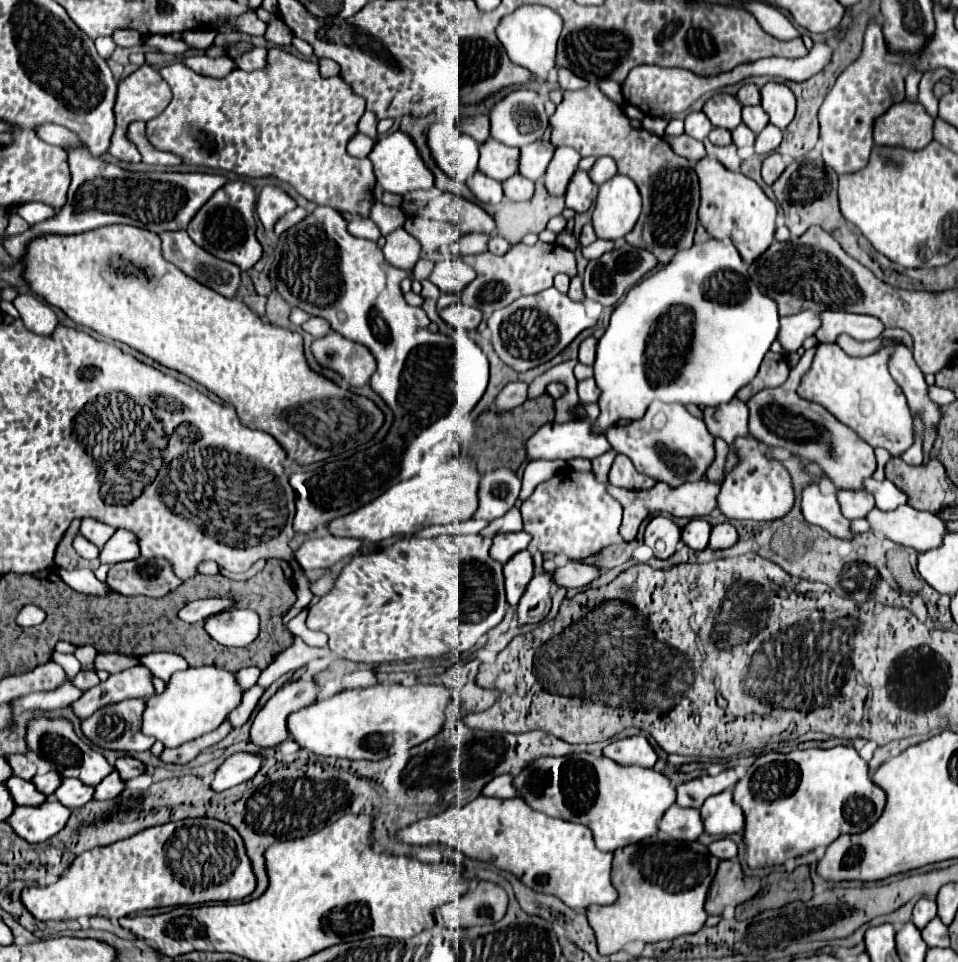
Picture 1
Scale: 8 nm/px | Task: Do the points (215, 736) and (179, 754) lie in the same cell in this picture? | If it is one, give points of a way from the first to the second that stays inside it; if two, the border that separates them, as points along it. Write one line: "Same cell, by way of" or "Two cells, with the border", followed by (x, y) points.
Same cell, by way of (197, 745)

